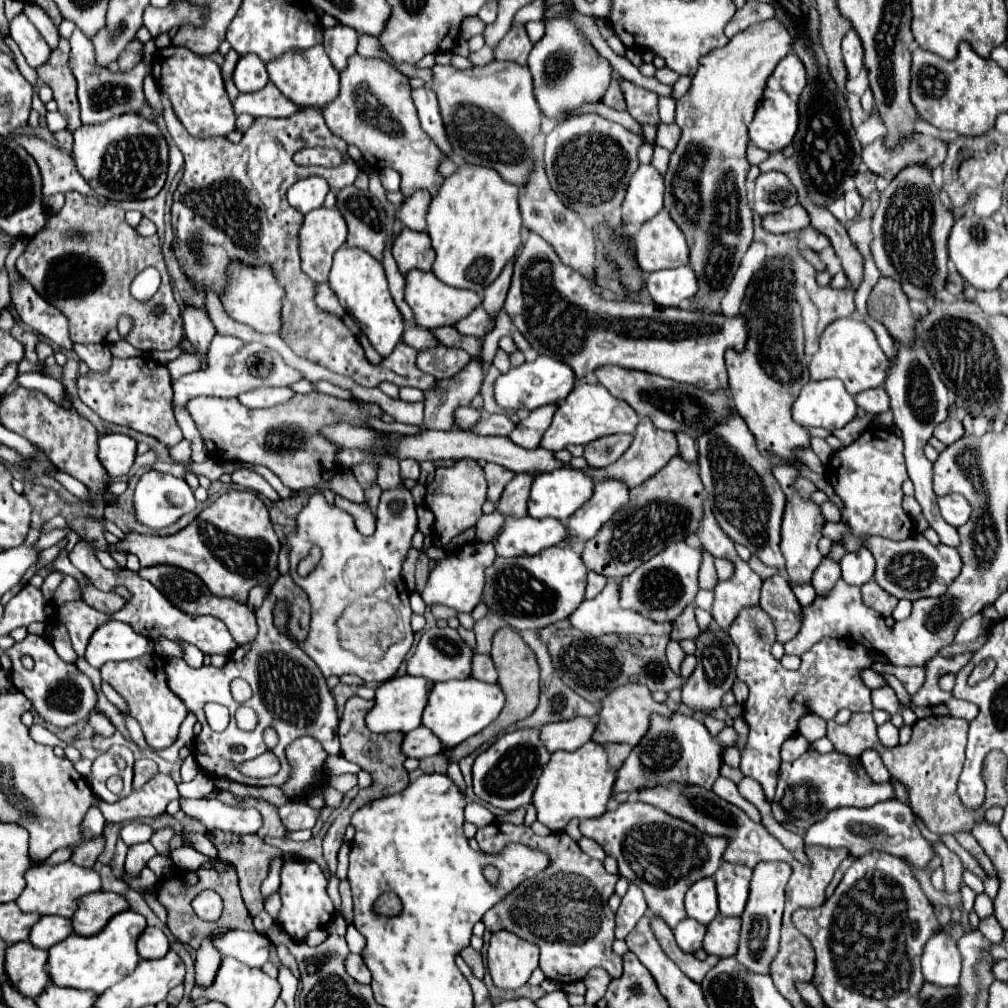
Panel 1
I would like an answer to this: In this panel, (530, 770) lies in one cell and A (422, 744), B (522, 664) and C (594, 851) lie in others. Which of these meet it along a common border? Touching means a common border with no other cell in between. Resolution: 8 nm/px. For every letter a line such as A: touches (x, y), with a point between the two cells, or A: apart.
A: apart
B: touches (500, 734)
C: apart

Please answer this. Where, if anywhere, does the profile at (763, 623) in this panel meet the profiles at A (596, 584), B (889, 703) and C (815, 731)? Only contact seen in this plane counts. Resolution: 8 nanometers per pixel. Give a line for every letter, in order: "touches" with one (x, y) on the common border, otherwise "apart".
A: apart
B: touches (871, 699)
C: touches (808, 715)

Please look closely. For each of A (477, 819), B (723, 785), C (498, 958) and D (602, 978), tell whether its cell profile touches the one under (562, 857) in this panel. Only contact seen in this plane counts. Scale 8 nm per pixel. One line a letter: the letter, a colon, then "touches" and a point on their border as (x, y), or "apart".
A: touches (487, 824)
B: apart
C: touches (522, 938)
D: touches (600, 968)

